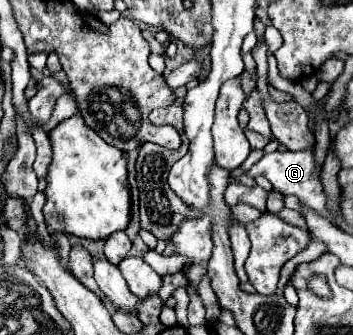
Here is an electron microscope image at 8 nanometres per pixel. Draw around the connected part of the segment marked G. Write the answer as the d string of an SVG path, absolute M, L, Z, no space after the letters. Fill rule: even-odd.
M275 151L275 153L267 153L261 157L259 163L255 163L249 171L245 171L247 177L255 179L259 175L267 175L267 179L271 181L273 189L277 189L283 195L297 195L301 203L305 203L307 207L315 209L317 213L325 215L327 219L333 219L333 215L325 209L325 193L321 187L319 177L315 175L315 159L313 159L313 151Z

